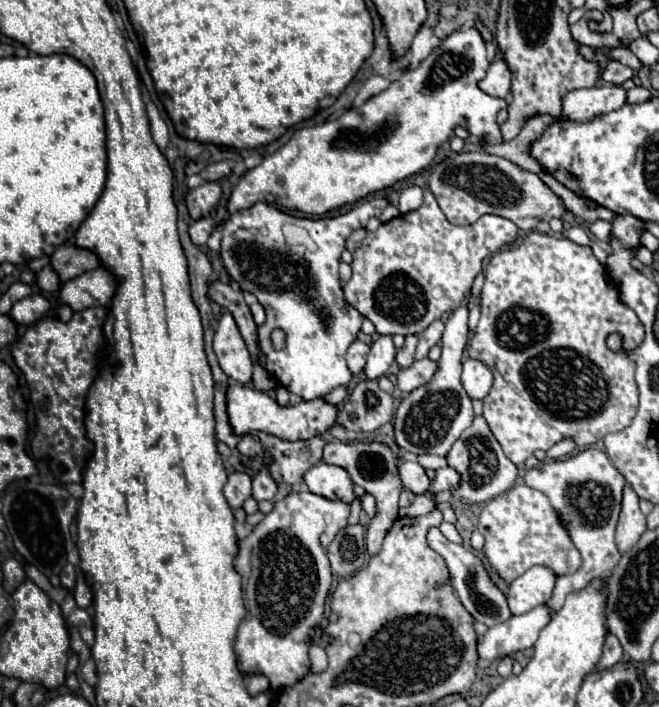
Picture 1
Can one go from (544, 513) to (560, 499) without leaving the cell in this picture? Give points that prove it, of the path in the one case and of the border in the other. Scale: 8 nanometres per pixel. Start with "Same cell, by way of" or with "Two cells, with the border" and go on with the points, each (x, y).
Two cells, with the border (522, 481), (526, 483), (526, 486), (539, 490), (548, 497), (552, 508), (557, 512), (557, 517), (564, 524), (565, 531), (572, 542)

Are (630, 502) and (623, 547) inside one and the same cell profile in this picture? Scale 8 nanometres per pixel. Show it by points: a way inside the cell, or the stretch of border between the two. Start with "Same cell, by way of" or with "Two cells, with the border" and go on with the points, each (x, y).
Same cell, by way of (630, 525)

